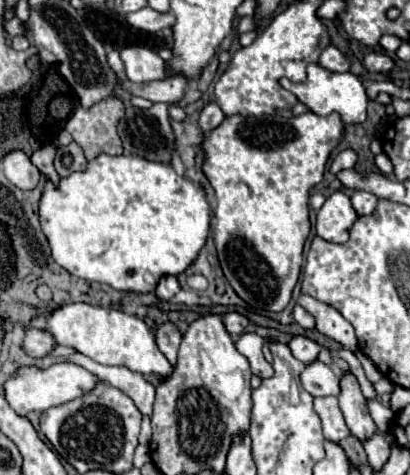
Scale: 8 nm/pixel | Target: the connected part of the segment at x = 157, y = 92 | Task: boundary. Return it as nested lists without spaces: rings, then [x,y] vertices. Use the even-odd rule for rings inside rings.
[[[183,77],[161,79],[161,81],[151,81],[151,83],[133,83],[129,79],[121,79],[121,87],[129,91],[131,95],[149,99],[151,103],[173,103],[183,97],[183,93],[189,87],[189,81]]]

